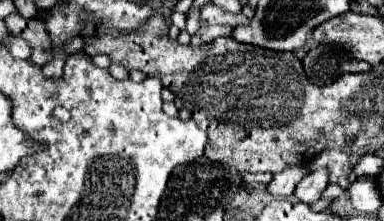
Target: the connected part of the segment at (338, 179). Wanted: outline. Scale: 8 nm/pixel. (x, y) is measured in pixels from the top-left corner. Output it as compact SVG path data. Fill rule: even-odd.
M331 149L331 151L319 153L319 155L311 161L309 169L315 171L315 169L319 169L319 167L327 167L327 169L333 173L333 177L329 179L331 183L337 183L337 185L343 187L343 189L349 187L349 173L351 173L351 167L353 167L353 165L351 165L351 157L349 157L343 149Z

